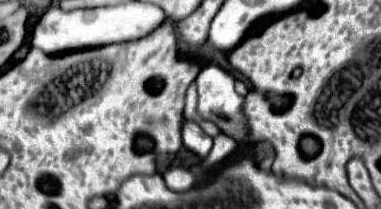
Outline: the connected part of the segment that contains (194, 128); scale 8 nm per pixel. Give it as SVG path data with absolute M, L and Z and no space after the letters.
M185 119L183 121L183 143L189 151L193 151L199 157L207 157L207 153L211 151L213 139L199 127L197 121L193 119Z

